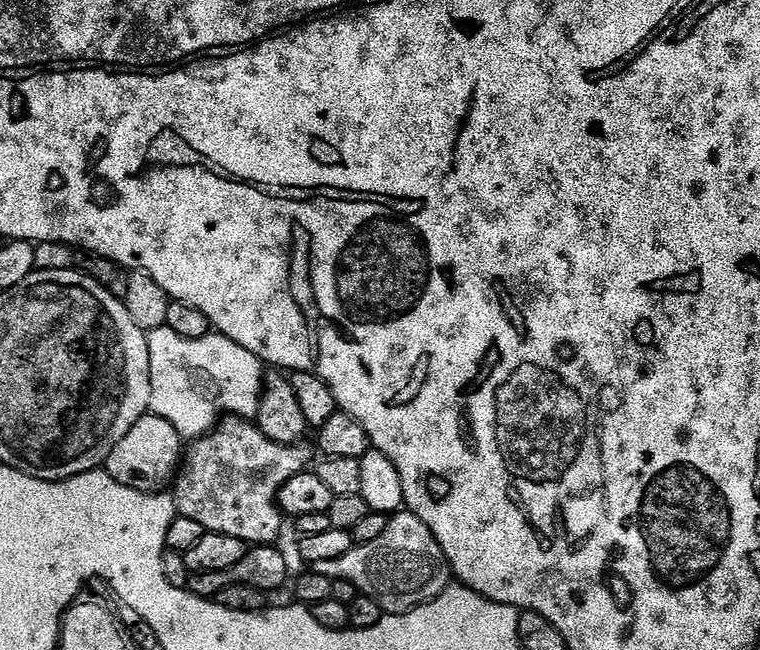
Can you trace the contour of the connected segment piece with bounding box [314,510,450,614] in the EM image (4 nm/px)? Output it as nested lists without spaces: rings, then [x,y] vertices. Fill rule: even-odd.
[[[407,510],[395,513],[374,542],[356,544],[349,552],[342,554],[342,558],[318,562],[314,568],[324,576],[346,578],[359,595],[378,602],[384,614],[408,612],[427,600],[436,600],[450,583],[450,569],[442,546],[438,546],[426,522]]]

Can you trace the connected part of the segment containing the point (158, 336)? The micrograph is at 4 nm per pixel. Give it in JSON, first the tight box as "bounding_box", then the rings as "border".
{"bounding_box":[147,327,266,440],"border":[[[166,327],[156,328],[147,333],[147,337],[150,350],[149,413],[166,418],[180,432],[181,439],[193,440],[205,436],[216,427],[225,414],[241,418],[255,417],[260,405],[266,368],[258,357],[250,354],[250,350],[238,346],[238,342],[219,334],[209,334],[197,340],[178,338],[174,330]]]}

